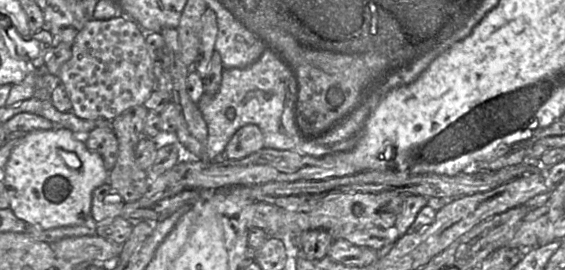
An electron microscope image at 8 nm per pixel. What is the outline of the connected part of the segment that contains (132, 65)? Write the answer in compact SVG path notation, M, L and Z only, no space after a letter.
M127 16L109 20L92 19L78 31L71 46L71 57L57 75L76 116L112 121L125 110L142 105L156 90L145 37L146 32Z

